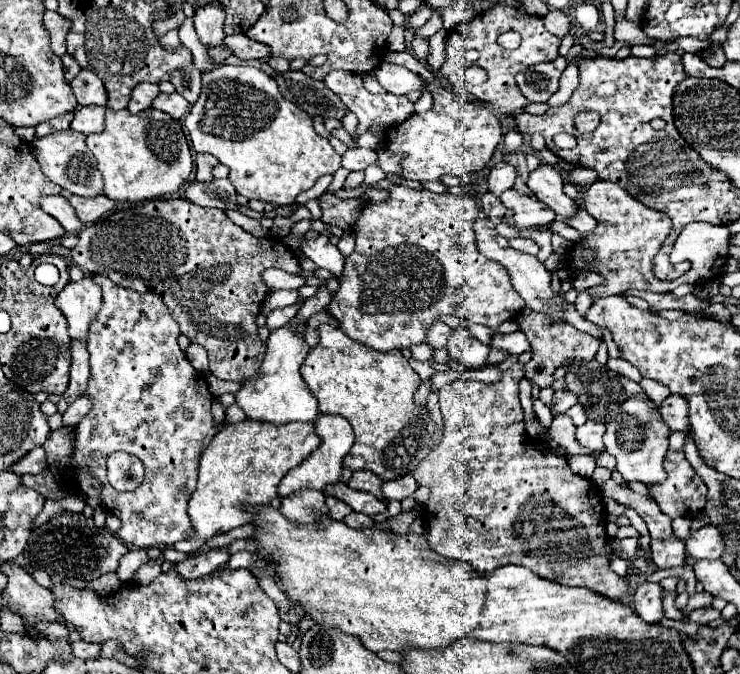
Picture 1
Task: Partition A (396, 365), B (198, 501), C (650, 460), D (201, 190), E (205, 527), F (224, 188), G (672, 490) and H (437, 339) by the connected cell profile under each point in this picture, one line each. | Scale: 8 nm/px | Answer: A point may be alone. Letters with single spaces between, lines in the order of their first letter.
A
B E
C
D F
G
H

